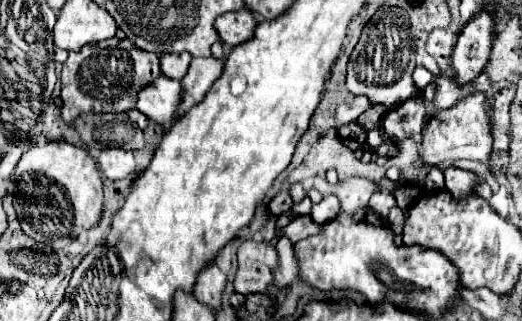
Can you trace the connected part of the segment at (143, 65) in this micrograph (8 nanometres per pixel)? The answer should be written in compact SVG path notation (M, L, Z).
M109 38L95 46L85 46L79 52L69 52L69 58L63 64L63 72L61 72L61 84L63 84L63 88L61 88L61 98L63 98L61 116L67 124L73 124L73 120L85 112L127 112L135 106L137 92L147 84L147 80L153 80L159 74L161 74L159 56L137 48L127 38L123 38L123 40Z

